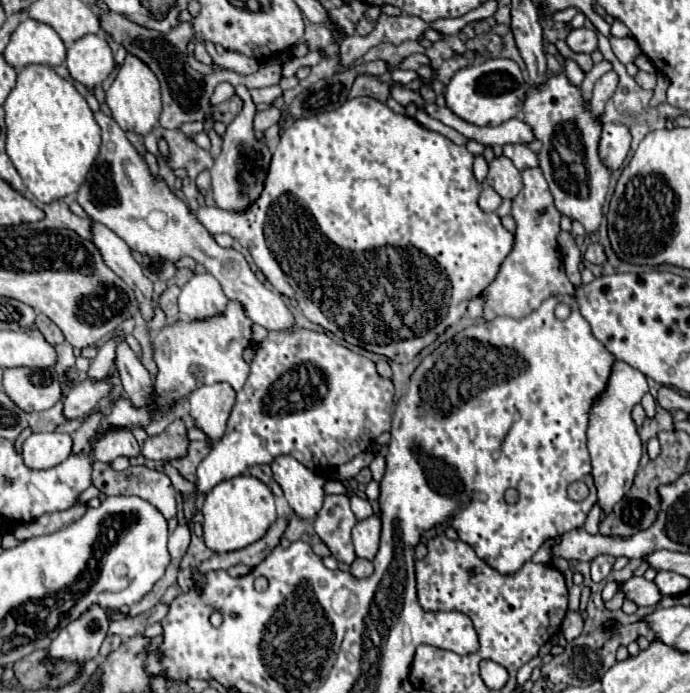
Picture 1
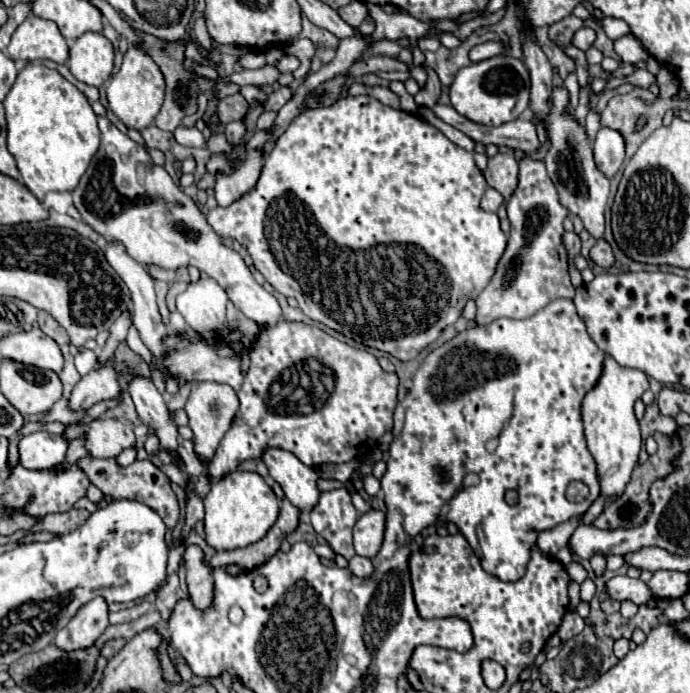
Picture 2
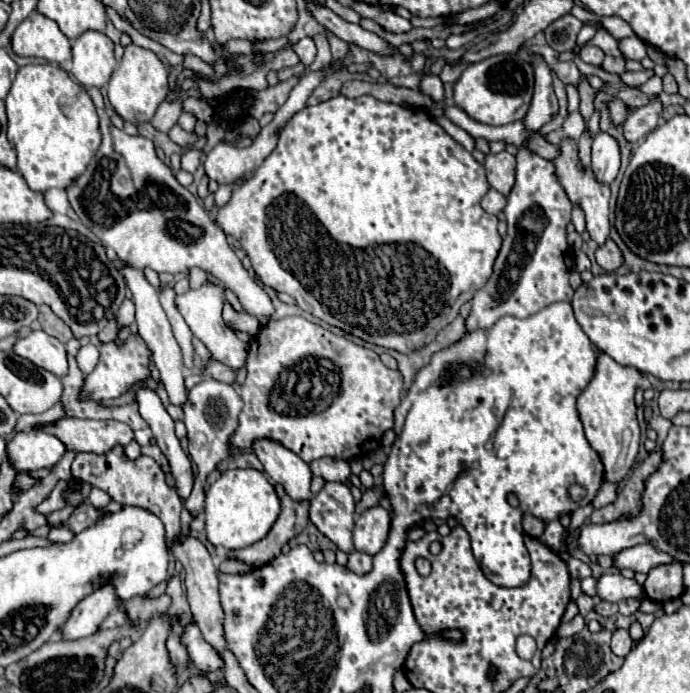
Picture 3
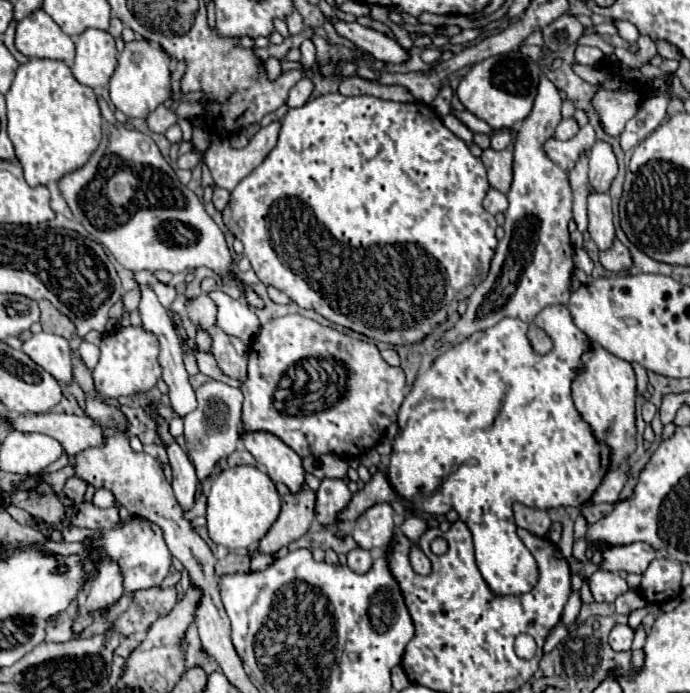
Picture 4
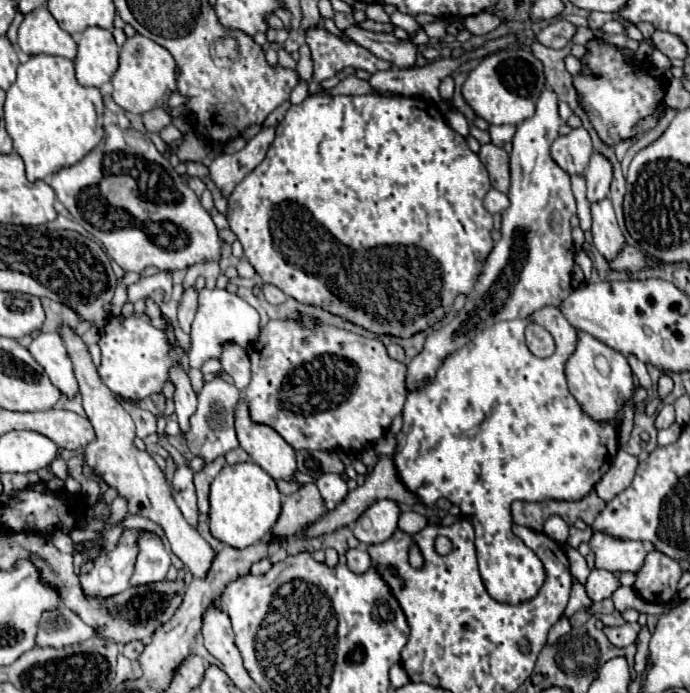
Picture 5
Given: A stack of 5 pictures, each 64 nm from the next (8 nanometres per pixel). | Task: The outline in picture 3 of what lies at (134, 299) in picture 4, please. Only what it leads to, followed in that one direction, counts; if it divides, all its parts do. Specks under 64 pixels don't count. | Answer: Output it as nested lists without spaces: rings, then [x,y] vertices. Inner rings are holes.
[[[126,298],[118,310],[118,324],[120,326],[126,326],[126,324],[132,324],[134,322],[134,302],[130,298]]]

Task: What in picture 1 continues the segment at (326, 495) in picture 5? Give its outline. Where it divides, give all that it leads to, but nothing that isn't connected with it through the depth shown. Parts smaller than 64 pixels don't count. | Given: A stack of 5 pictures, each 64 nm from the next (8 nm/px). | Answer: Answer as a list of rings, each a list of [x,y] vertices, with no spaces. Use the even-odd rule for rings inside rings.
[[[330,494],[324,498],[322,508],[314,518],[314,532],[330,548],[338,562],[352,564],[356,560],[350,532],[356,524],[356,516],[350,508],[350,498],[346,494]]]

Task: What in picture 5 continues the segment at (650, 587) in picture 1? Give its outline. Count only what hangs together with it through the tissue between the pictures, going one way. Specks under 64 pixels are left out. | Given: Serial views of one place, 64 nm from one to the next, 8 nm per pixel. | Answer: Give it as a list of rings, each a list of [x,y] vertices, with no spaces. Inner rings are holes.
[[[594,568],[594,570],[590,572],[588,580],[586,580],[586,592],[588,592],[588,596],[590,596],[594,602],[604,600],[604,598],[610,598],[612,592],[614,592],[618,586],[620,586],[620,582],[618,582],[618,578],[616,578],[612,572],[608,572],[608,570],[598,570],[598,568]]]

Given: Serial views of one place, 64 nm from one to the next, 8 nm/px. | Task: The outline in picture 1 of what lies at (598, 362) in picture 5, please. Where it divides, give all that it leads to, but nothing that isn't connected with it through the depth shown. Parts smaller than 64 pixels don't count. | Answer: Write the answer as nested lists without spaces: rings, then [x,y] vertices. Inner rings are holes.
[[[616,360],[612,364],[612,374],[608,378],[608,386],[604,388],[604,394],[600,394],[596,402],[592,402],[588,418],[588,452],[592,458],[592,476],[598,490],[598,504],[602,506],[604,514],[608,514],[612,506],[622,500],[622,496],[630,490],[632,480],[638,472],[642,442],[636,424],[632,420],[632,408],[642,400],[646,392],[648,392],[646,376],[640,370]]]

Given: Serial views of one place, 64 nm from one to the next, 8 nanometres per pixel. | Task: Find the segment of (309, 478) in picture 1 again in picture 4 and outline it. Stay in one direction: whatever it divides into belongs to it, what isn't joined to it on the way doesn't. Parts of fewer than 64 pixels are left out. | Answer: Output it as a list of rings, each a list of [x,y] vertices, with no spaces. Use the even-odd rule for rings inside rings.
[[[240,432],[246,450],[254,456],[256,466],[274,482],[284,482],[292,492],[302,490],[304,468],[300,456],[268,432]]]

